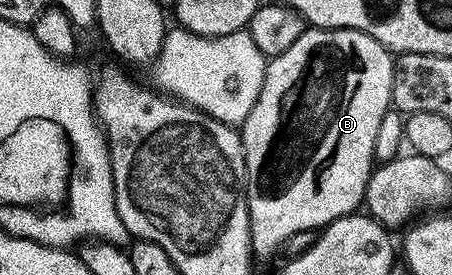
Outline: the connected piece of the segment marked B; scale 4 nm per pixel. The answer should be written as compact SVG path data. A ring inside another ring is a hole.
M318 28L304 29L303 35L281 56L270 59L267 71L263 77L263 87L245 120L238 127L239 139L243 145L245 156L245 168L247 169L247 207L249 208L249 228L251 229L251 252L256 259L271 258L275 253L286 247L287 241L297 232L306 230L322 231L323 227L346 214L356 213L364 205L366 196L366 184L373 171L373 163L376 161L374 154L374 141L377 130L381 125L382 117L392 109L391 89L393 88L393 76L395 75L395 63L392 51L382 46L373 36L369 36L360 30L320 30Z

